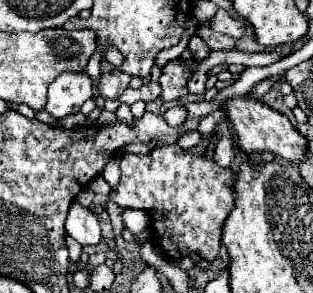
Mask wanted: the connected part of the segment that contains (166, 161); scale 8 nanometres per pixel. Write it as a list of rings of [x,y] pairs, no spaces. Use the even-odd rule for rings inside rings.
[[[203,136],[201,142],[189,150],[183,150],[177,144],[165,144],[145,156],[125,154],[121,158],[121,182],[117,192],[109,194],[119,206],[147,210],[151,216],[149,230],[153,244],[157,244],[169,262],[183,270],[195,266],[191,254],[209,262],[219,256],[221,224],[235,198],[233,170],[221,168],[215,160],[205,158],[209,142],[211,136]]]

